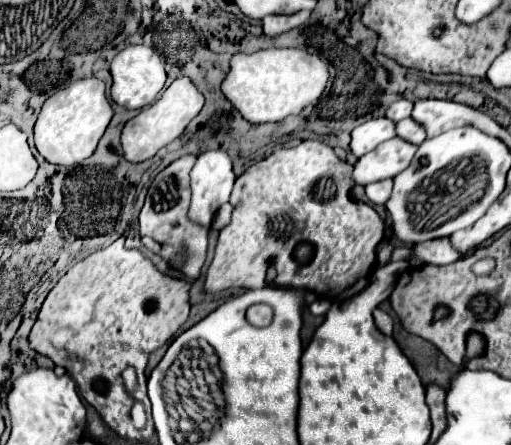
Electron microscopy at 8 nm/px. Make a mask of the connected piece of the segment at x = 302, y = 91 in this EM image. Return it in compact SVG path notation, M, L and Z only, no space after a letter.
M265 49L249 55L233 55L231 71L225 77L221 89L249 123L269 123L283 121L289 115L299 115L307 105L319 101L327 79L327 63L317 55L301 49Z

